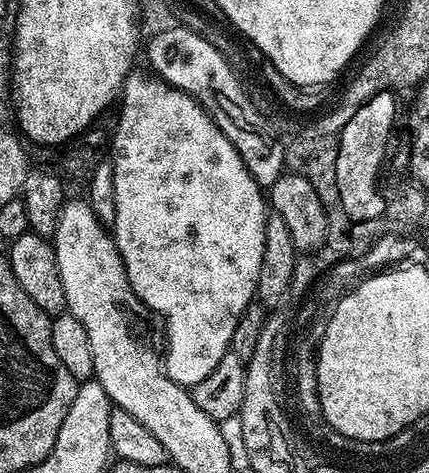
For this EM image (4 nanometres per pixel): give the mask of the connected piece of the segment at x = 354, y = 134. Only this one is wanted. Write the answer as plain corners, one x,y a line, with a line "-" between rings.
393,92
372,94
348,120
338,139
338,158
336,159
336,183
342,185
342,201
354,217
380,217
385,214
386,204
378,187
380,159
388,153
386,144
390,141
390,132
394,129

